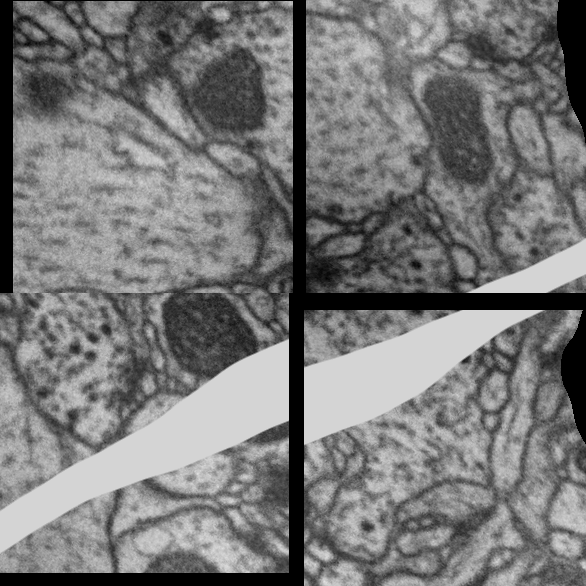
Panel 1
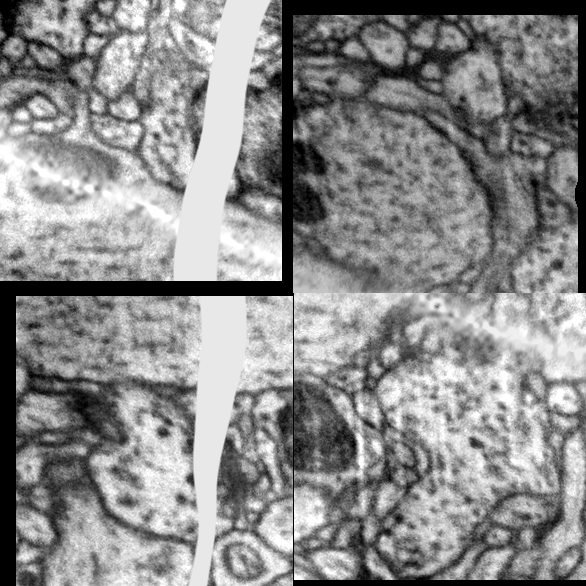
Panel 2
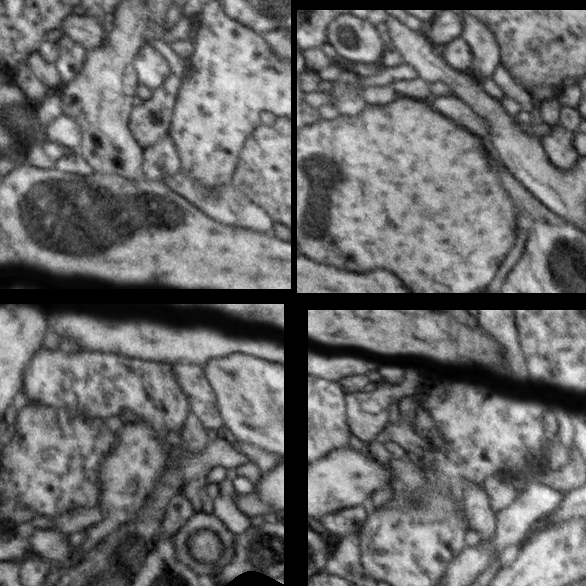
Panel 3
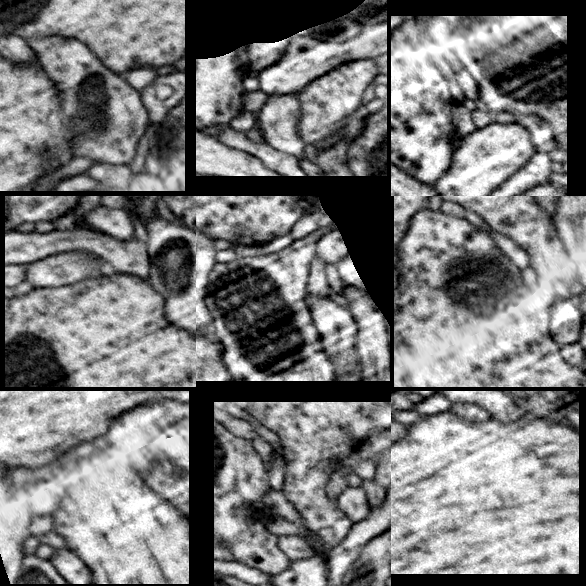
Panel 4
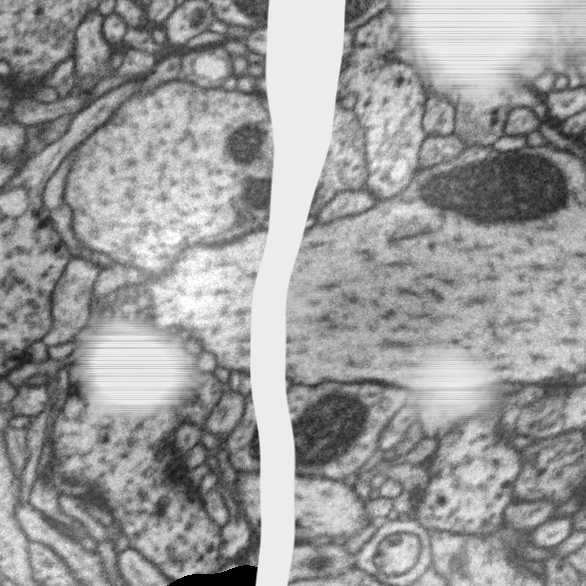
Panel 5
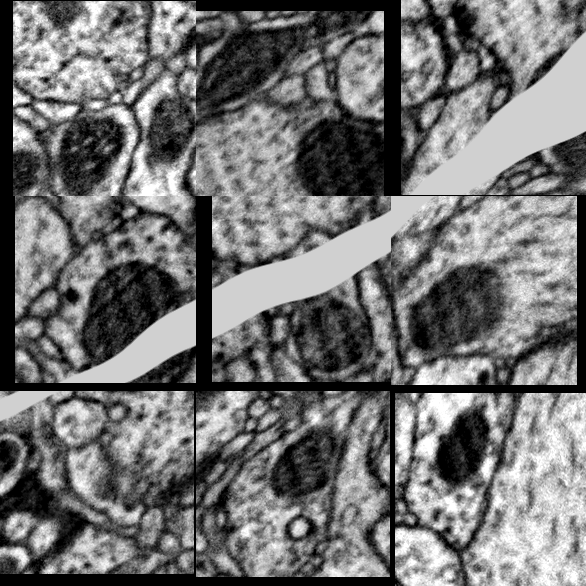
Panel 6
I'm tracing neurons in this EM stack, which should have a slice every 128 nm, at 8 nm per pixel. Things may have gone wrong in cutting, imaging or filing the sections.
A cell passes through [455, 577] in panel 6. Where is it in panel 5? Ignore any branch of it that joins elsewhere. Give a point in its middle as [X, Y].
[311, 507]

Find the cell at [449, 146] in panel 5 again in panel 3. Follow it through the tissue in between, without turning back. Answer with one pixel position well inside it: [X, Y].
[162, 161]

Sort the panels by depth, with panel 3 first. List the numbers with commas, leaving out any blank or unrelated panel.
3, 5, 2, 1, 4, 6

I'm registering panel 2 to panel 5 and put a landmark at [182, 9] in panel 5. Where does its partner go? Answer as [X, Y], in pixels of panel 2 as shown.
[380, 26]

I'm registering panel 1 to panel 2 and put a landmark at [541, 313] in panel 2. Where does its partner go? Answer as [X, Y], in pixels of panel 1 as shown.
[485, 263]

